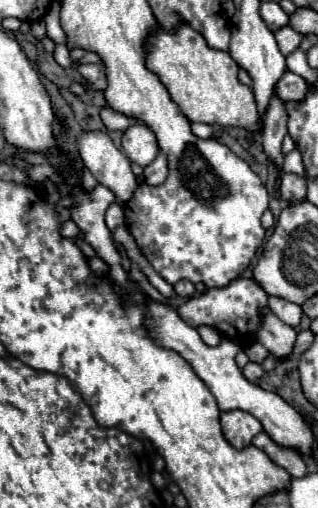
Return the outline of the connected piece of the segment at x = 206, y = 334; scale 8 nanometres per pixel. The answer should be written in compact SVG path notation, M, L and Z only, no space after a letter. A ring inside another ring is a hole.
M201 326L201 328L197 328L197 332L201 334L201 340L203 340L207 346L219 346L221 334L219 334L217 330L213 330L213 328L209 328L209 326Z

